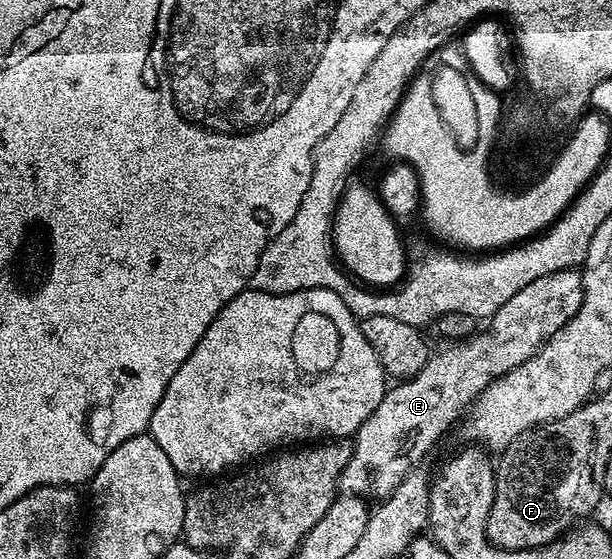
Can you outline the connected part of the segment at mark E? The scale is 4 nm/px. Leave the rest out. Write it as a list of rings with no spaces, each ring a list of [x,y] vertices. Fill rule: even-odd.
[[[578,268],[541,275],[541,279],[533,279],[533,283],[521,287],[513,299],[501,303],[499,310],[486,322],[487,333],[479,333],[468,341],[459,341],[440,353],[432,352],[417,375],[400,380],[388,388],[381,403],[377,403],[377,411],[373,411],[373,415],[369,415],[369,419],[365,419],[365,423],[361,423],[354,433],[351,458],[339,476],[339,489],[344,494],[364,499],[388,497],[402,483],[405,475],[416,468],[420,464],[419,460],[442,439],[443,432],[455,420],[455,424],[460,420],[464,410],[481,391],[485,391],[485,387],[489,387],[489,383],[532,357],[547,340],[557,335],[557,331],[561,331],[561,327],[565,327],[565,323],[569,323],[569,319],[573,319],[573,315],[577,315],[582,298],[583,274]]]

